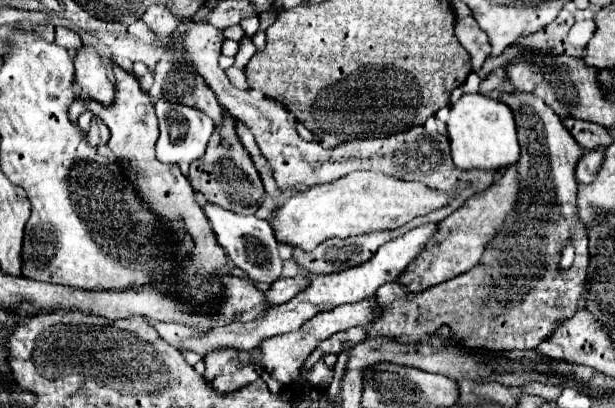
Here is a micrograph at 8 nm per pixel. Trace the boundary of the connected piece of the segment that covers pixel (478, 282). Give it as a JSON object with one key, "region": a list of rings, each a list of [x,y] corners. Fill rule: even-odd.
{"region":[[[503,92],[499,94],[499,100],[511,108],[517,124],[521,144],[521,160],[517,162],[517,168],[521,170],[521,200],[517,202],[513,216],[505,220],[505,228],[501,228],[501,232],[493,238],[493,252],[485,252],[481,262],[469,272],[423,292],[407,292],[397,282],[381,286],[375,292],[375,300],[381,304],[383,312],[379,322],[367,328],[369,334],[393,336],[403,344],[421,340],[441,344],[441,340],[437,340],[433,334],[439,326],[449,326],[455,340],[461,340],[461,344],[467,348],[527,350],[543,342],[549,332],[553,332],[553,324],[557,320],[565,320],[575,314],[589,268],[587,232],[581,228],[581,224],[577,224],[577,216],[573,216],[573,208],[577,204],[577,180],[573,168],[581,158],[583,148],[573,140],[569,130],[561,124],[561,118],[541,98],[525,92]],[[565,240],[573,240],[573,244],[577,244],[577,256],[569,272],[557,272],[557,256],[561,254],[561,248],[565,248]]]}

